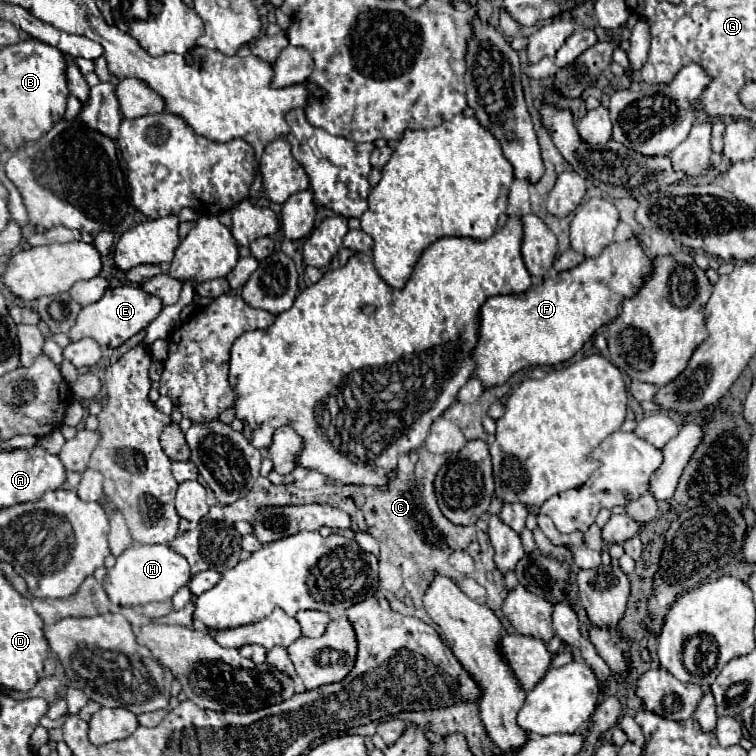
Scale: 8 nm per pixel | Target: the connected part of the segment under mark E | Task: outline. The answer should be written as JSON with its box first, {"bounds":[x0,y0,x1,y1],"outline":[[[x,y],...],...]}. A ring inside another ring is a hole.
{"bounds":[68,284,162,348],"outline":[[[124,284],[106,290],[98,302],[84,306],[76,318],[76,324],[70,328],[68,336],[72,342],[82,338],[94,338],[102,348],[116,348],[134,334],[138,334],[140,330],[148,328],[148,324],[160,314],[160,310],[162,310],[160,298],[144,292],[136,284]]]}

